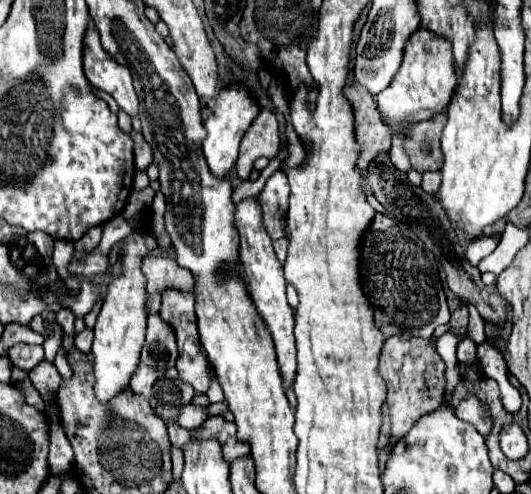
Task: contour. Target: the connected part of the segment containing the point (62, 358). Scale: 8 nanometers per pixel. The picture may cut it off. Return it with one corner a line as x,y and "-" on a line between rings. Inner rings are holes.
60,347
54,360
54,365
61,374
62,379
69,379
72,376
72,370
67,362
64,350

